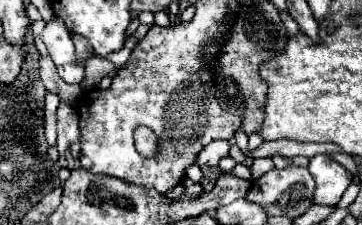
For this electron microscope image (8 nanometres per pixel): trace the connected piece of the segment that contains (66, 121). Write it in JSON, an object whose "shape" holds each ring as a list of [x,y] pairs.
{"shape":[[[60,103],[56,115],[58,115],[58,153],[60,153],[58,163],[62,167],[74,169],[76,167],[76,161],[70,157],[70,145],[80,141],[78,113],[74,113],[72,107]]]}

